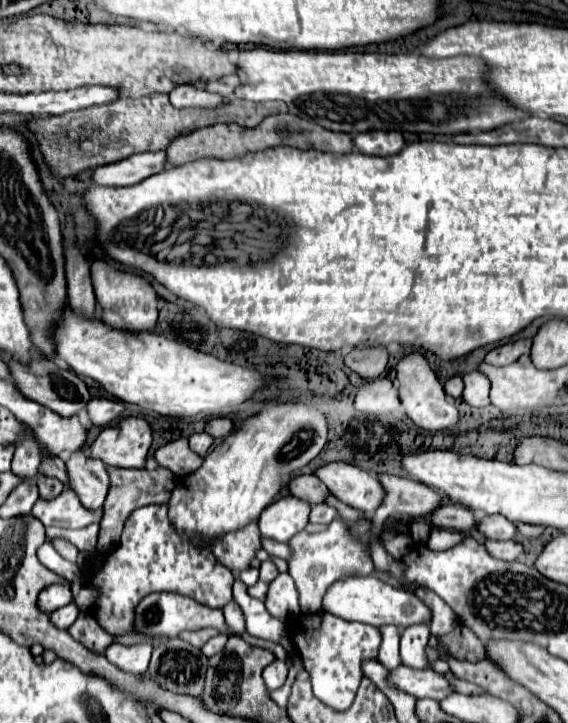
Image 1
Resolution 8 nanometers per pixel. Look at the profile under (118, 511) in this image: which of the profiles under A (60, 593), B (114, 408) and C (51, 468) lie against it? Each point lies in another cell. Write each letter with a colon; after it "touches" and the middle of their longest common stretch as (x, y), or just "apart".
A: apart
B: apart
C: apart

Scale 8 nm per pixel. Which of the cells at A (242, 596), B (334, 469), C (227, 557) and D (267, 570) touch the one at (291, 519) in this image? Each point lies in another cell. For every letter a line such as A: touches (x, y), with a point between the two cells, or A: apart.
A: apart
B: apart
C: touches (259, 528)
D: apart

